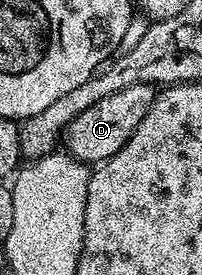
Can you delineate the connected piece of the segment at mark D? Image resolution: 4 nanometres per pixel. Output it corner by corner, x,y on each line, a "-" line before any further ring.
130,84
130,88
122,88
122,92
114,92
114,96
106,96
106,100
98,100
98,104
86,108
82,116
78,116
68,125
67,153
85,164
107,162
128,143
138,124
142,124
142,116
146,116
146,112
151,108
153,97
154,90
151,85

